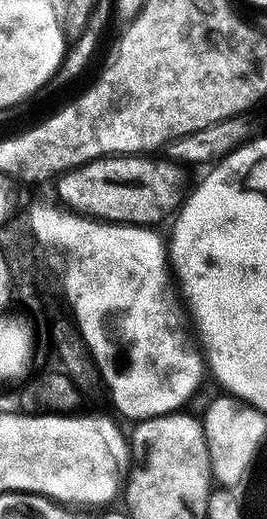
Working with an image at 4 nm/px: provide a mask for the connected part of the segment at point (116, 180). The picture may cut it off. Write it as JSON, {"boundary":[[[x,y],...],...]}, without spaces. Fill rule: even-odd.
{"boundary":[[[116,154],[103,156],[99,160],[90,160],[80,168],[71,168],[58,177],[59,196],[64,200],[60,201],[70,211],[77,212],[80,216],[89,216],[116,224],[159,226],[167,215],[170,217],[182,205],[189,183],[187,184],[187,176],[183,173],[186,172],[184,165],[166,158],[154,160],[155,158],[151,154]]]}

